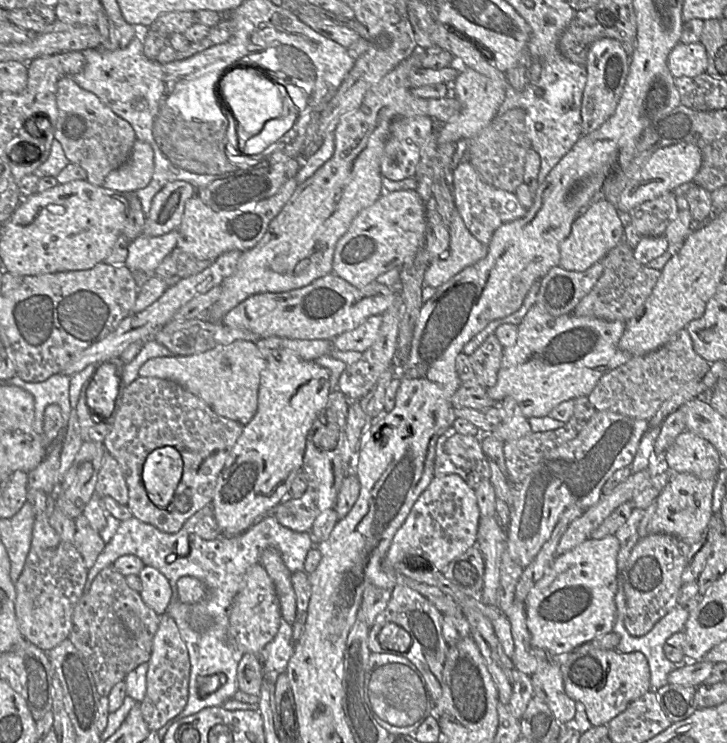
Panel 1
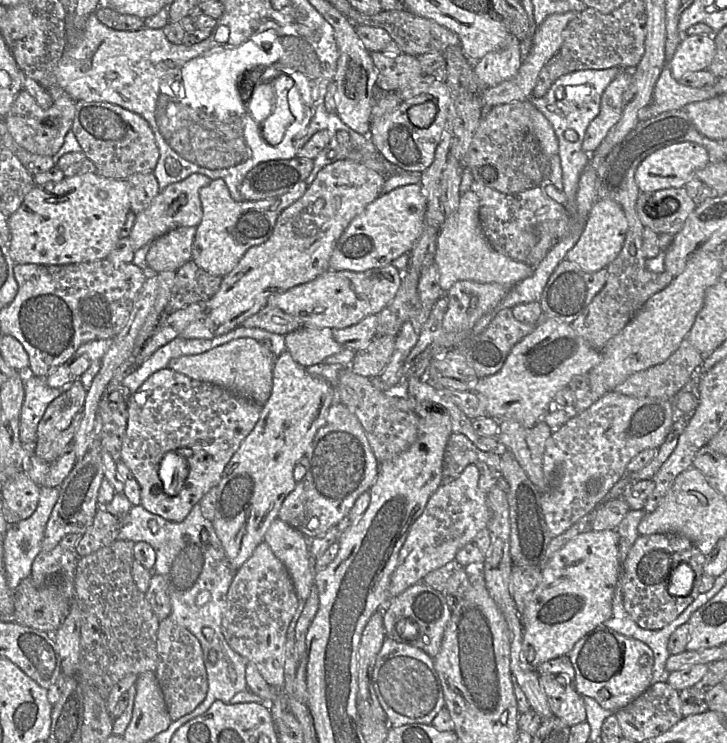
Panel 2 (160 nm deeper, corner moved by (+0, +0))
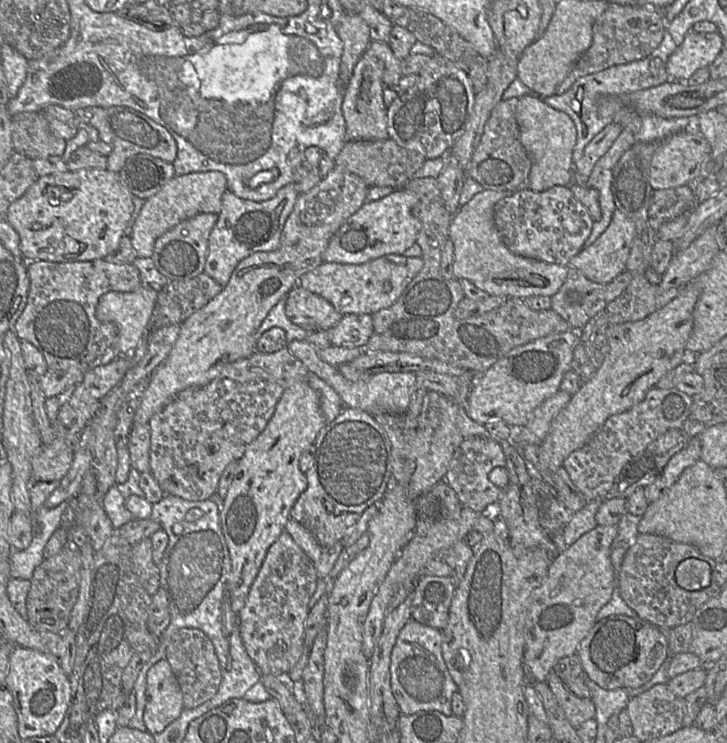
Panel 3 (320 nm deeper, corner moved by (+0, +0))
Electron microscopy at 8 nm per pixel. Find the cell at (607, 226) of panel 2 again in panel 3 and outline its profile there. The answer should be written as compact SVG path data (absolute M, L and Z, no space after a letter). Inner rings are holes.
M616 209L606 231L573 257L569 265L591 281L608 283L626 271L635 232L634 223Z

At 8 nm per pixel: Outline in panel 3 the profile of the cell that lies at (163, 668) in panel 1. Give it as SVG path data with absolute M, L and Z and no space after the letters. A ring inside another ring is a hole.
M181 628L170 638L166 646L165 660L179 683L183 694L184 709L192 709L211 699L221 683L221 671L215 648L209 637L197 628Z

